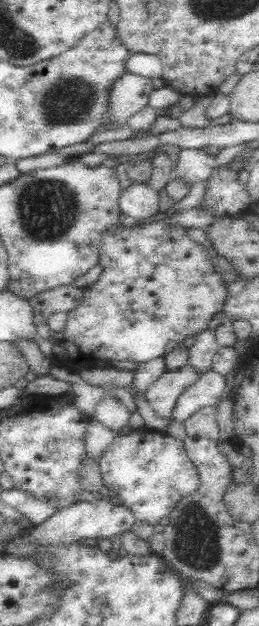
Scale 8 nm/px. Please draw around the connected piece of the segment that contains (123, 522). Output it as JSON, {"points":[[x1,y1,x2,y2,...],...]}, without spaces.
{"points":[[95,498,95,500,82,500,69,503,66,507,59,509,51,518,47,518,39,526,33,528,25,534,34,538,36,542,42,543,71,543,79,542,80,539,105,538,112,540,116,535,122,536,128,531,132,531,132,526,136,522,133,511,123,505,115,504,109,498]]}

